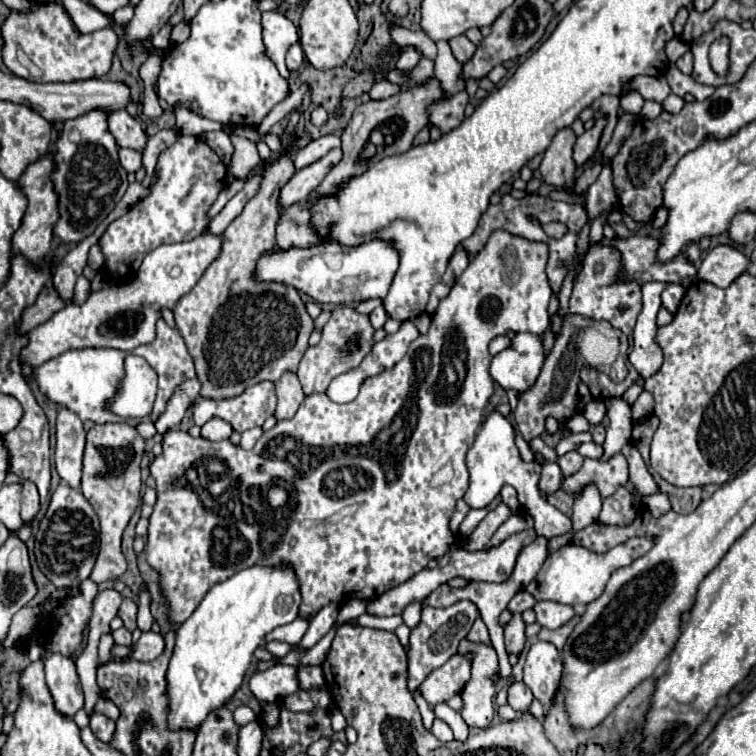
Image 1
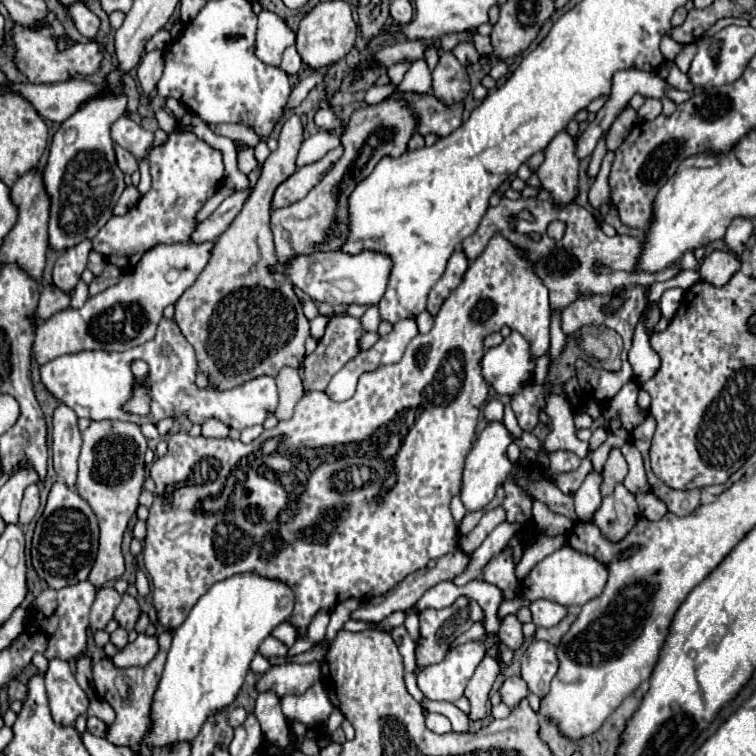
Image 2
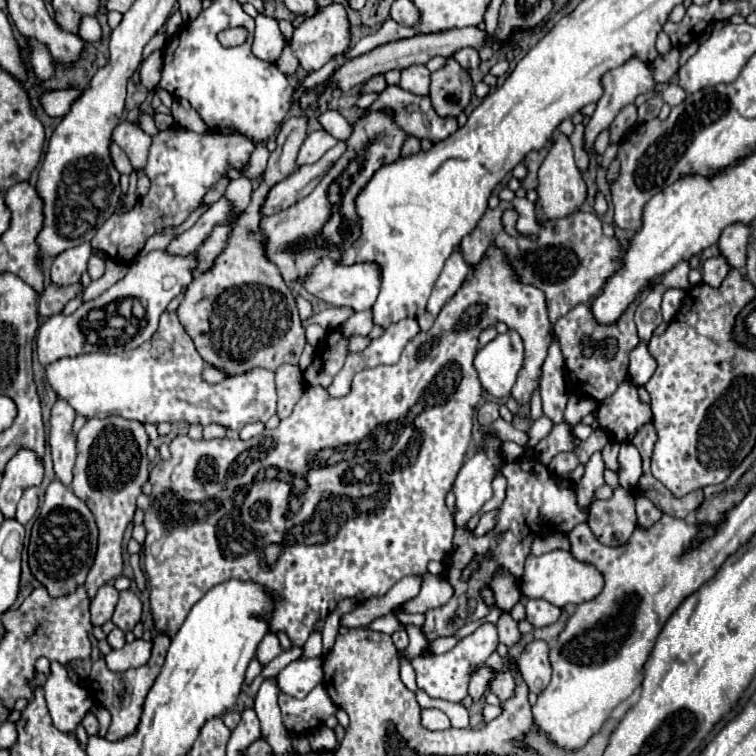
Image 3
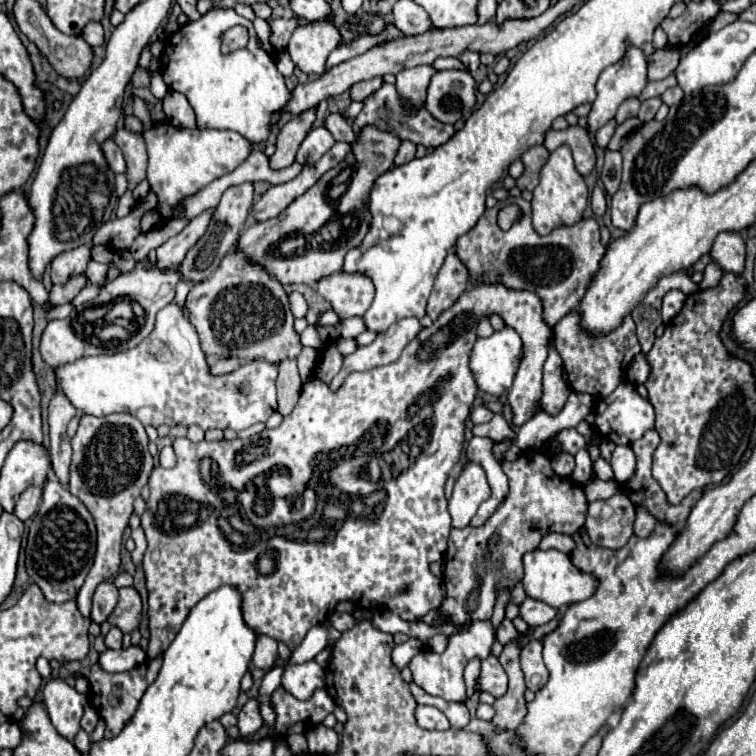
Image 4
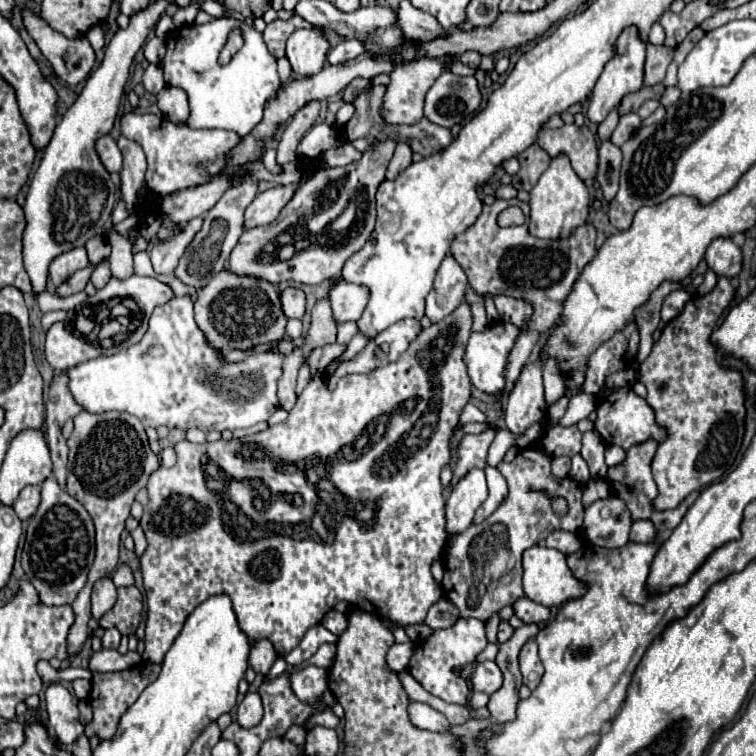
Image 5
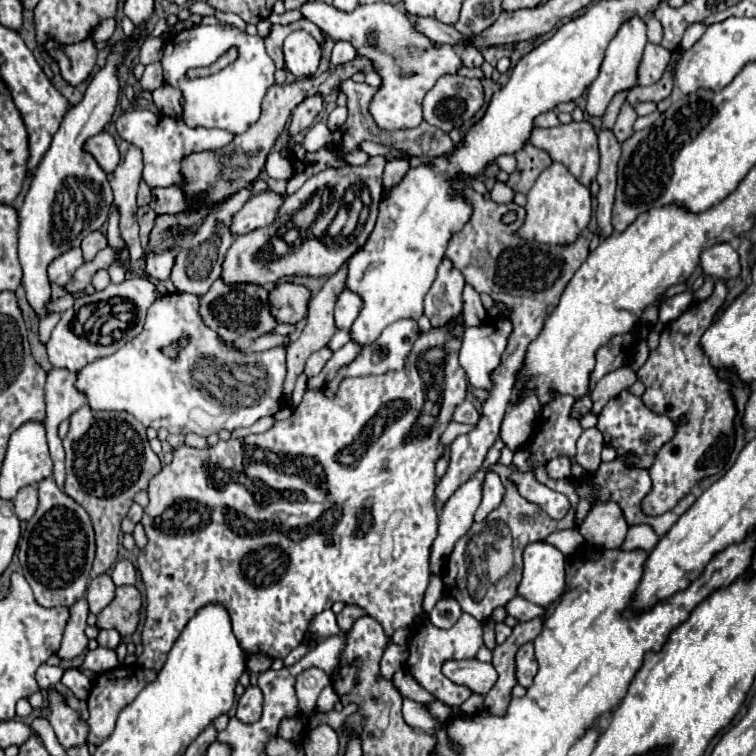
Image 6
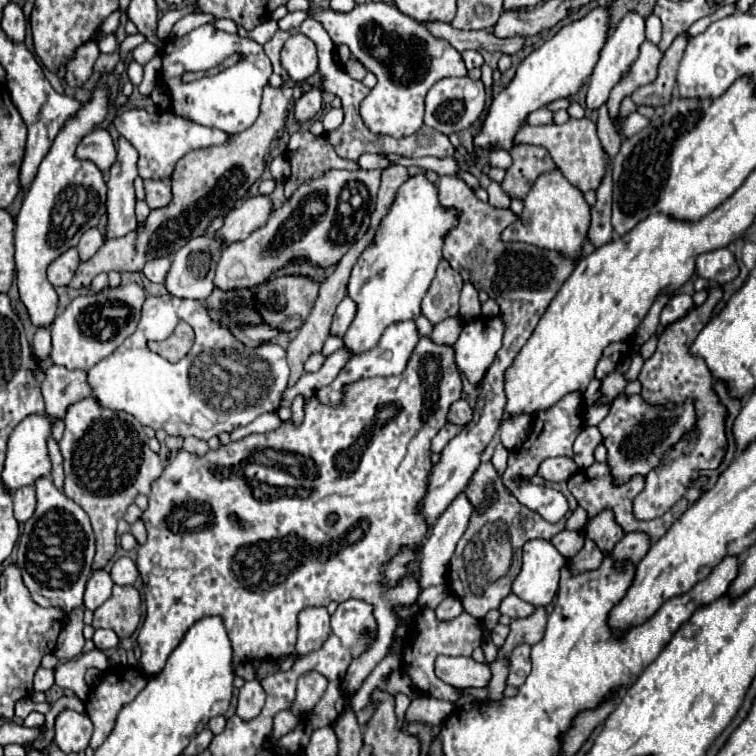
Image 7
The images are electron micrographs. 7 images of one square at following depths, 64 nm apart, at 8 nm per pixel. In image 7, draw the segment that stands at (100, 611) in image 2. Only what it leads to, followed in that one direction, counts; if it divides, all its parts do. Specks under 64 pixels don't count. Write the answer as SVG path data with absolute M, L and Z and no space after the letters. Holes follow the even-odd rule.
M106 570L94 572L88 580L88 584L86 584L84 606L94 612L96 608L100 608L112 596L112 588L114 588L114 582L112 582L112 578Z

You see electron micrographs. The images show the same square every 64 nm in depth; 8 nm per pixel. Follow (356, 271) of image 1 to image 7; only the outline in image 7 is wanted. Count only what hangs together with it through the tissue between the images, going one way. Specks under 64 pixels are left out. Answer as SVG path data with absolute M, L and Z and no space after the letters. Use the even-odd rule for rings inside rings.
M346 296L340 304L338 304L338 316L334 316L334 322L332 322L332 334L338 334L338 336L344 336L344 332L348 330L348 326L352 324L356 316L356 302Z

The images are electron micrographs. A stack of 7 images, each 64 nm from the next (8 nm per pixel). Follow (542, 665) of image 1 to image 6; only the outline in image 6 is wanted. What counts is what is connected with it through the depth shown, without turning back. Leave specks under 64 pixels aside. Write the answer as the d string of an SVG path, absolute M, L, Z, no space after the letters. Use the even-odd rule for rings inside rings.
M526 642L518 654L516 654L516 676L518 676L518 684L522 686L532 686L534 676L538 674L538 662L534 656L534 644Z

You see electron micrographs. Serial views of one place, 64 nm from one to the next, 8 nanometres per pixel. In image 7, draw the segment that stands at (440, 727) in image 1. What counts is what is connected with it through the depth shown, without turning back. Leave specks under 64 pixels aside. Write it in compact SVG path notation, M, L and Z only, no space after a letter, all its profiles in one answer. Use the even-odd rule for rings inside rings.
M396 694L396 716L402 724L406 724L406 710L410 706L410 698L404 694Z

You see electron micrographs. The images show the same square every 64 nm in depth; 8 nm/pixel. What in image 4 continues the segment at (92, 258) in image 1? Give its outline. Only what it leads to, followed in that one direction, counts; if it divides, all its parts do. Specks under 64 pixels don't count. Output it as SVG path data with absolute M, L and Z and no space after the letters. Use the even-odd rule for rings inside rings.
M90 260L88 264L88 270L86 270L86 278L92 282L92 284L98 284L106 278L106 270L108 270L108 264L100 264L96 260Z

